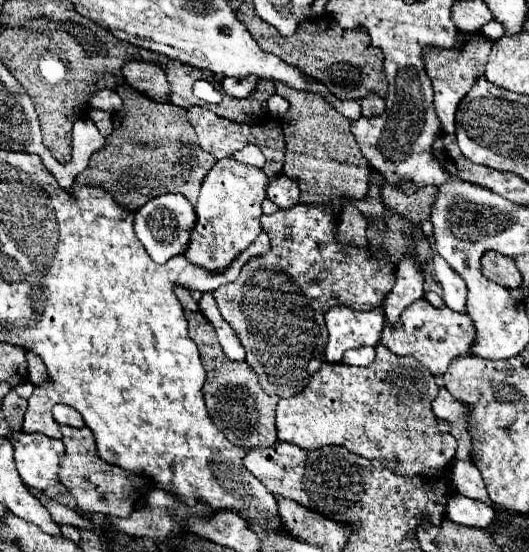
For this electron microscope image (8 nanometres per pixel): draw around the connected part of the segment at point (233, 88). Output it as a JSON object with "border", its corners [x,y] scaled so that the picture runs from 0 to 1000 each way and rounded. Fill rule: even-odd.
{"border":[[[425,139],[418,147],[418,158],[422,158],[422,165],[429,172],[448,176],[448,179],[463,179],[482,161],[482,150],[486,150],[482,139],[467,139],[467,143],[437,143],[437,139]]]}

